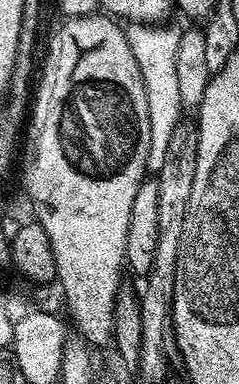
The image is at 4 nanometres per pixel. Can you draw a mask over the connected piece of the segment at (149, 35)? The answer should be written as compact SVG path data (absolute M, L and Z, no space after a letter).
M135 23L132 24L125 33L125 36L127 38L127 45L129 48L131 48L131 54L133 55L133 59L135 60L135 63L139 68L139 74L141 75L141 79L143 80L143 86L145 87L145 99L147 100L147 110L149 111L149 151L147 152L147 172L151 175L158 174L159 168L162 167L162 164L165 162L165 153L167 149L169 149L170 136L173 135L176 126L180 124L181 119L179 119L179 115L183 115L185 111L181 103L180 92L177 91L176 64L174 63L174 60L177 58L179 33L176 32L176 30L173 31L171 29L159 28L163 27L156 27L154 24L151 23Z

